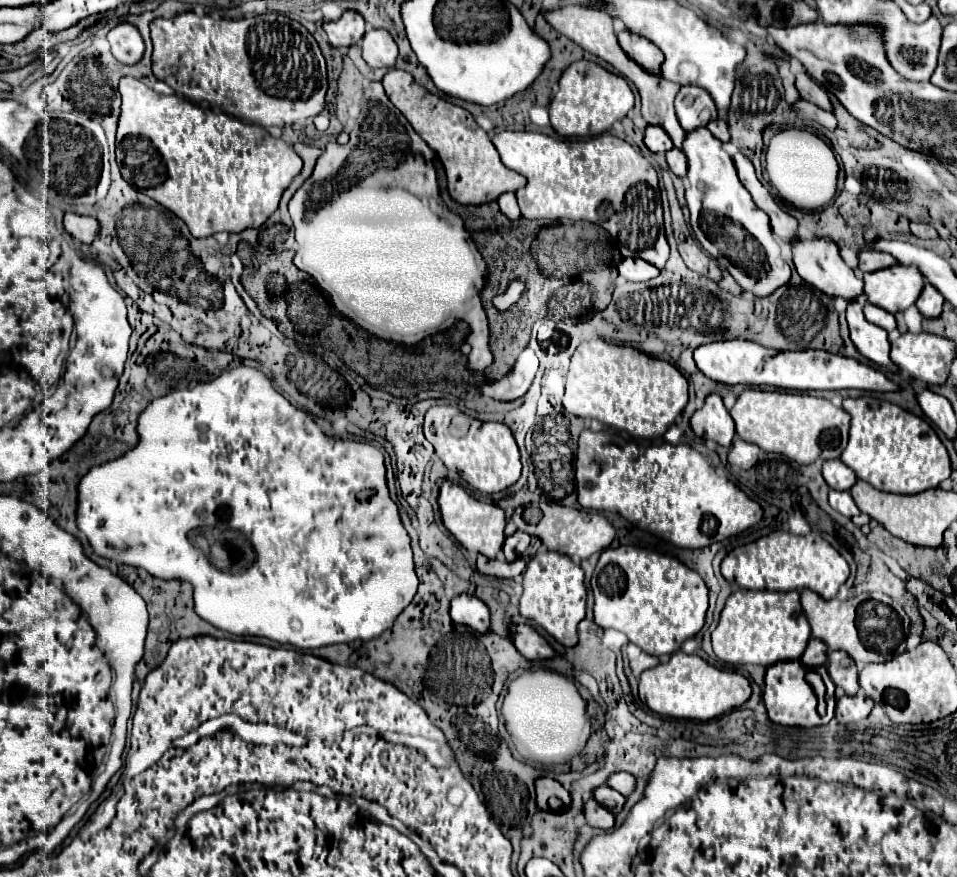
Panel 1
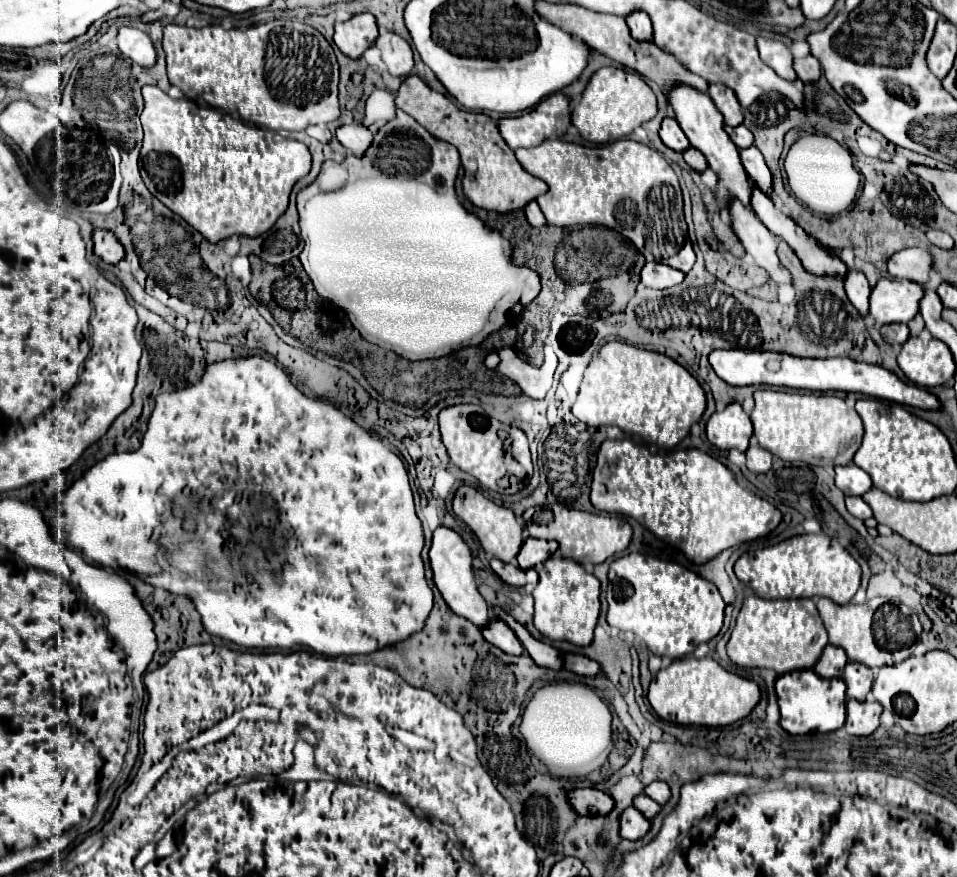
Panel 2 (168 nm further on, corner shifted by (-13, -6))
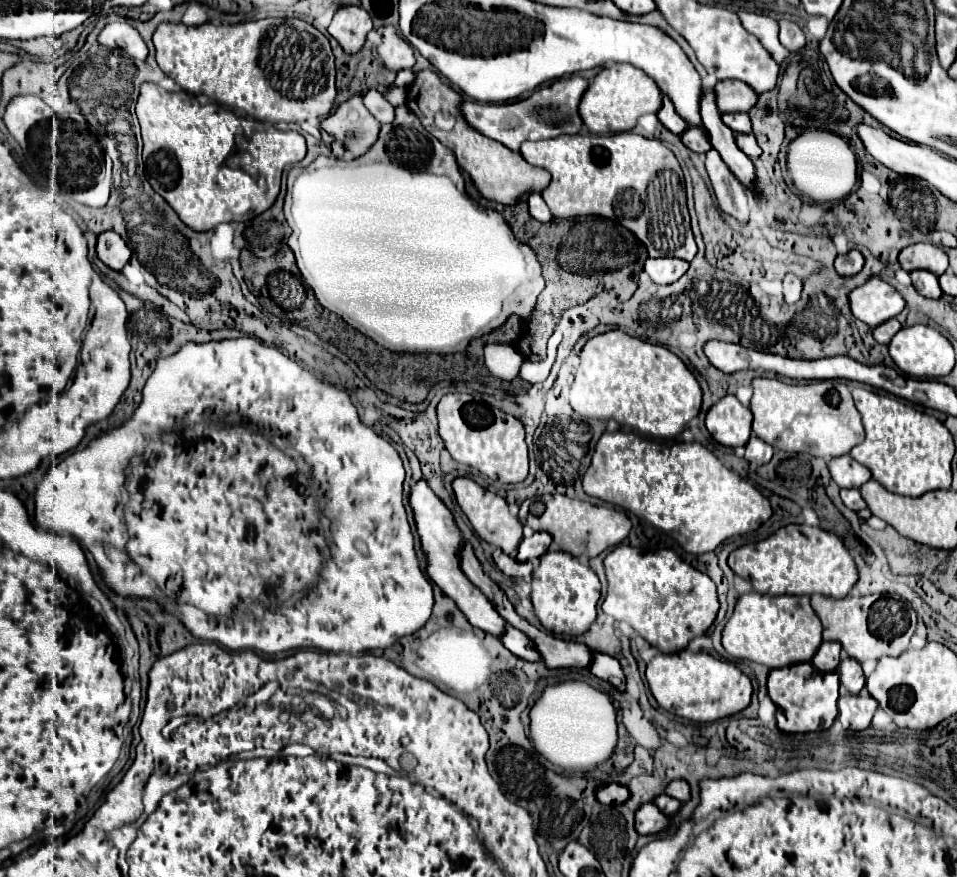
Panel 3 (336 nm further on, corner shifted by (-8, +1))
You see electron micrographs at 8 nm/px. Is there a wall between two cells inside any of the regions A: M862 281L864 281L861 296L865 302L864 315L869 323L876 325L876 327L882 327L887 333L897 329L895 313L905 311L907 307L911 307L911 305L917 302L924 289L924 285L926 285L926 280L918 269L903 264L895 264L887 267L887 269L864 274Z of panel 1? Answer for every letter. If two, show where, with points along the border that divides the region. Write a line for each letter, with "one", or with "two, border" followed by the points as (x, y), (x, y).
A: two, border (865, 303), (867, 301), (879, 306), (893, 316)

